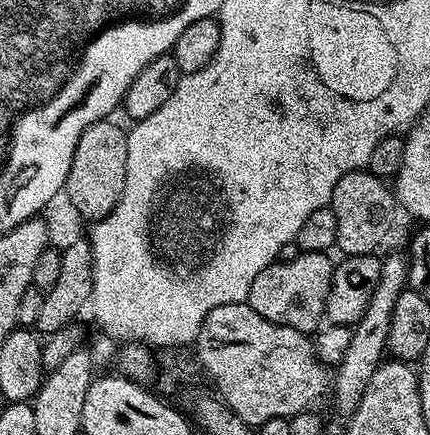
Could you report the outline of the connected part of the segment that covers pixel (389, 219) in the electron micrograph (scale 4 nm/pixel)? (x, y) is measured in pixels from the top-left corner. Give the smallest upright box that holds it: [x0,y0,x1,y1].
[329,170,396,257]

